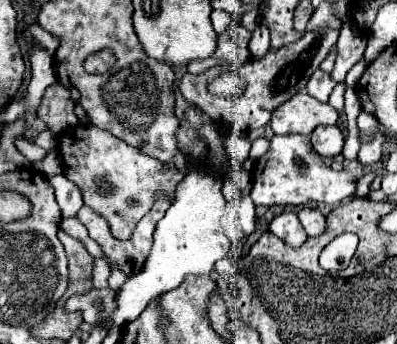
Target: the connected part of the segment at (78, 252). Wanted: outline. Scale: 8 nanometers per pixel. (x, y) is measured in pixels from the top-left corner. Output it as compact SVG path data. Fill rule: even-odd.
M59 230L57 233L65 252L67 252L67 260L69 260L69 286L67 292L63 294L63 298L67 298L69 294L77 294L77 292L89 292L91 290L91 264L93 258L91 254L85 250L85 246L71 238L64 231Z

